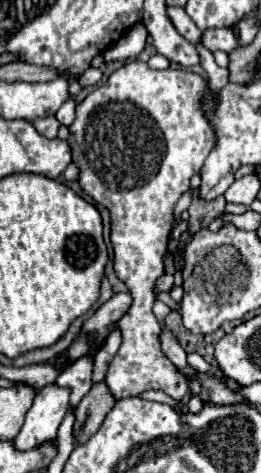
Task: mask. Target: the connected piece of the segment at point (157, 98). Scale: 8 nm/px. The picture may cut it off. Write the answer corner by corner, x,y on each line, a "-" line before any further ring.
132,61
118,71
114,71
104,85
94,89
82,103
76,105
76,119
70,129
70,147
72,161
80,169
78,183
80,187
100,205
110,211
112,217
112,247
114,247
114,271
120,281
126,283
132,305
120,317
122,345
108,367
106,385
116,399
134,397
150,389
160,389
172,399
180,401
188,393
188,383
176,365
164,355
160,347
162,327
152,313
154,293
152,287
156,279
164,273
164,255
168,247
168,237
174,227
174,209
182,193
190,189
192,175
200,173
208,153
212,151
216,137
210,129
210,123
202,111
200,99
208,93
208,79
184,71
182,67
154,71
144,61

